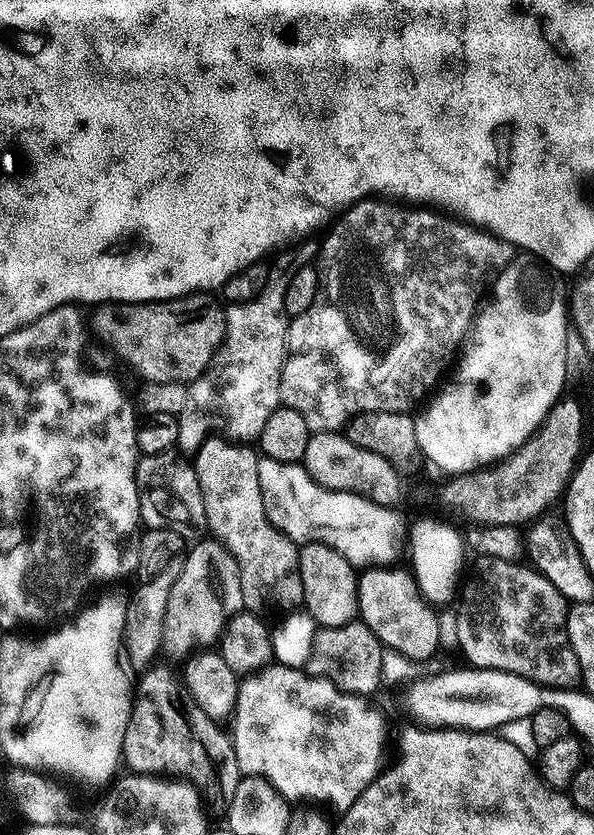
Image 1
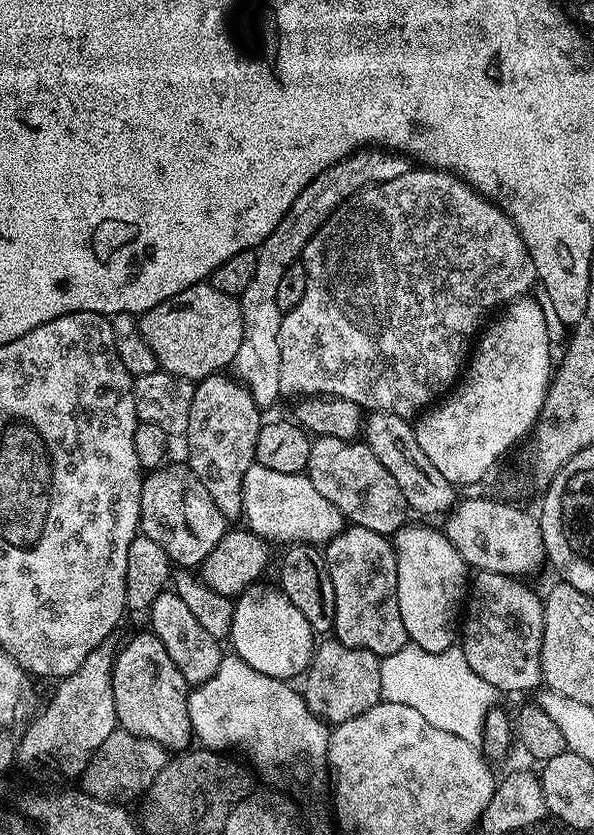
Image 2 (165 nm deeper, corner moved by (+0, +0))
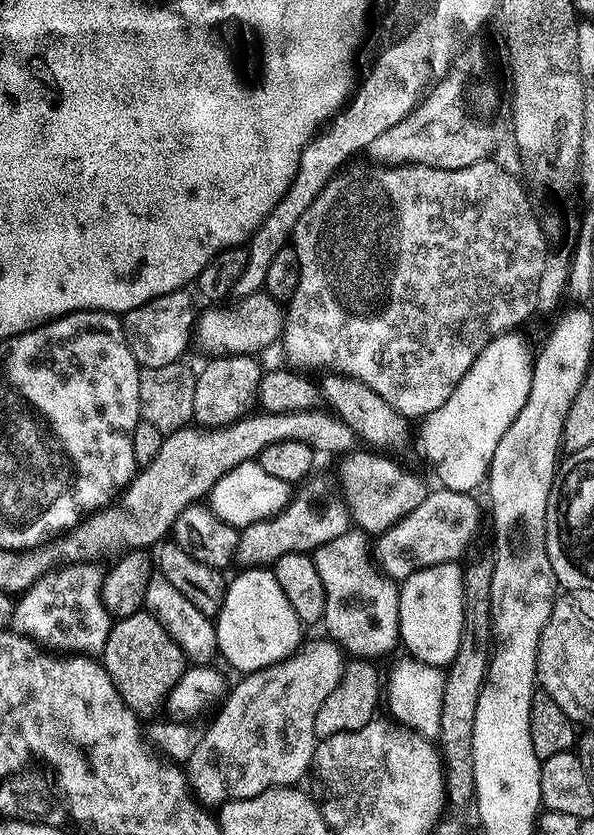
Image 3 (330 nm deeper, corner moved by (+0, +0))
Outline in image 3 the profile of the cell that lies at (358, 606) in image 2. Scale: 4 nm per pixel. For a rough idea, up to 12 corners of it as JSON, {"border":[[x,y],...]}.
{"border":[[350,530],[311,553],[325,633],[376,660],[397,647],[399,587]]}

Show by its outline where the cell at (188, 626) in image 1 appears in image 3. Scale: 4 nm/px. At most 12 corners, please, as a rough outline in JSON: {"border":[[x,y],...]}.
{"border":[[313,475],[243,528],[239,563],[275,565],[349,532],[337,481]]}

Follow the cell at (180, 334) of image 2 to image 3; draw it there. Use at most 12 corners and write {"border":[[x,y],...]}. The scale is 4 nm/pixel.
{"border":[[261,290],[236,312],[198,316],[214,354],[256,356],[284,334],[281,301]]}

